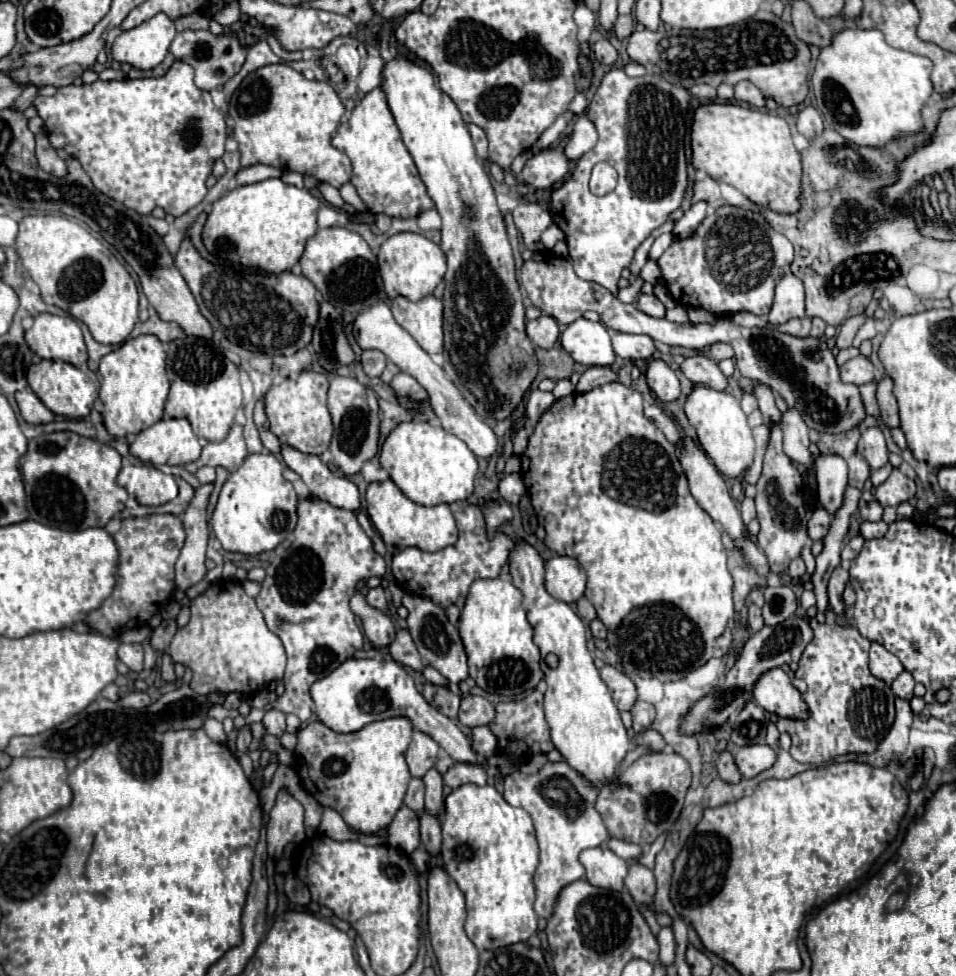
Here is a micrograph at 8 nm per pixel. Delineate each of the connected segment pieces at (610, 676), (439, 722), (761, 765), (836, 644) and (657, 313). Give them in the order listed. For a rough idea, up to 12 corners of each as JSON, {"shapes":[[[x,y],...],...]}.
{"shapes":[[[609,664],[601,678],[611,690],[619,712],[631,710],[637,700],[635,684]],[[349,658],[311,686],[335,732],[407,716],[455,762],[479,762],[395,660]],[[767,744],[735,748],[743,778],[753,778],[777,760]],[[811,624],[791,756],[873,754],[895,720],[855,626]],[[639,294],[637,308],[653,318],[665,318],[665,306]]]}

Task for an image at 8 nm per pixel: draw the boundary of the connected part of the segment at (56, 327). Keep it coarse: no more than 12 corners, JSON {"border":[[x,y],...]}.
{"border":[[39,314],[25,332],[29,348],[49,360],[87,364],[75,318]]}

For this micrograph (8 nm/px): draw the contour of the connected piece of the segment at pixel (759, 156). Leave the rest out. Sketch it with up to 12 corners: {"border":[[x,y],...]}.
{"border":[[699,106],[693,166],[779,214],[801,156],[776,111]]}

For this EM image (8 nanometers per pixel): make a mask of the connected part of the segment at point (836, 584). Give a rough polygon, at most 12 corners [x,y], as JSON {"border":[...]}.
{"border":[[841,566],[829,580],[829,604],[835,614],[845,612],[843,588],[849,580]]}

